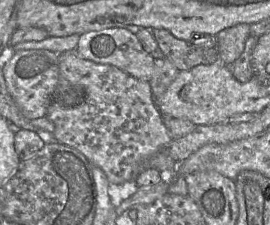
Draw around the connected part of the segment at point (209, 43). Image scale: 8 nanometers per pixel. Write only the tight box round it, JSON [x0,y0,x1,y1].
[152,28,220,71]

